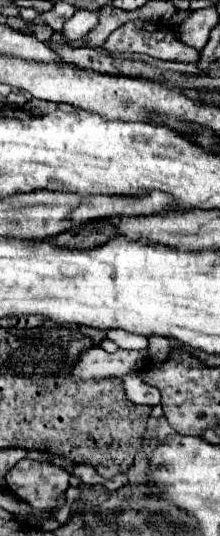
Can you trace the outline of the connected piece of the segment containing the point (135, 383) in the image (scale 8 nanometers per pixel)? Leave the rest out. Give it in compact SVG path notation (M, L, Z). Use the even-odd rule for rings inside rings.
M131 372L127 376L121 378L123 386L125 386L125 396L133 402L133 404L147 404L147 406L155 406L159 404L159 390L153 386L147 386L143 382L143 376L137 372Z

